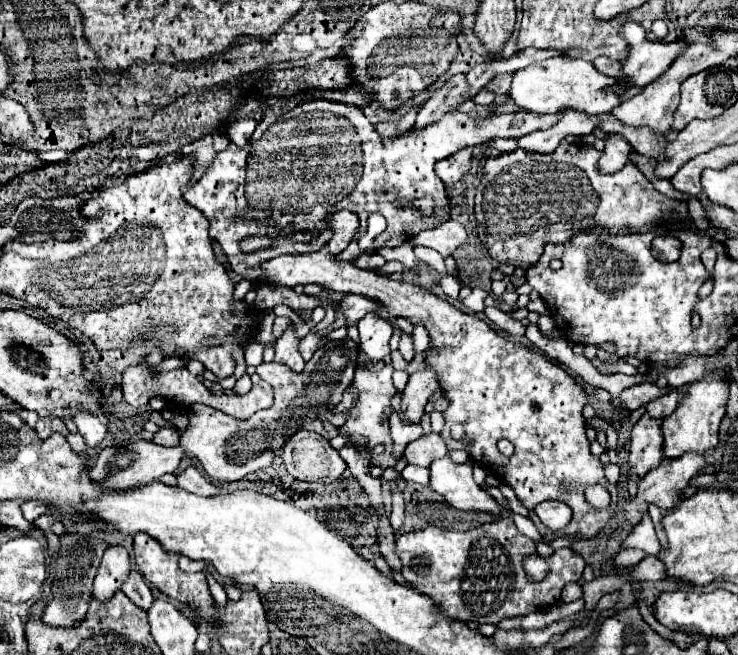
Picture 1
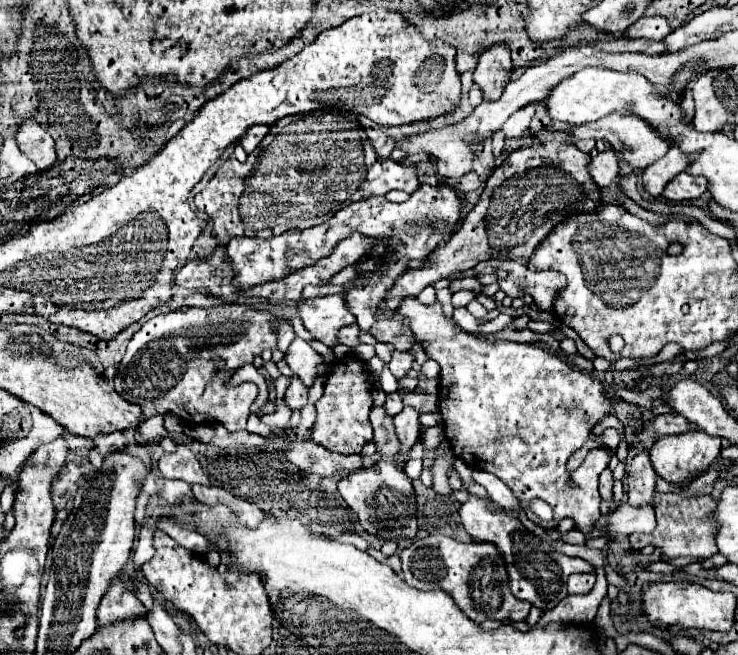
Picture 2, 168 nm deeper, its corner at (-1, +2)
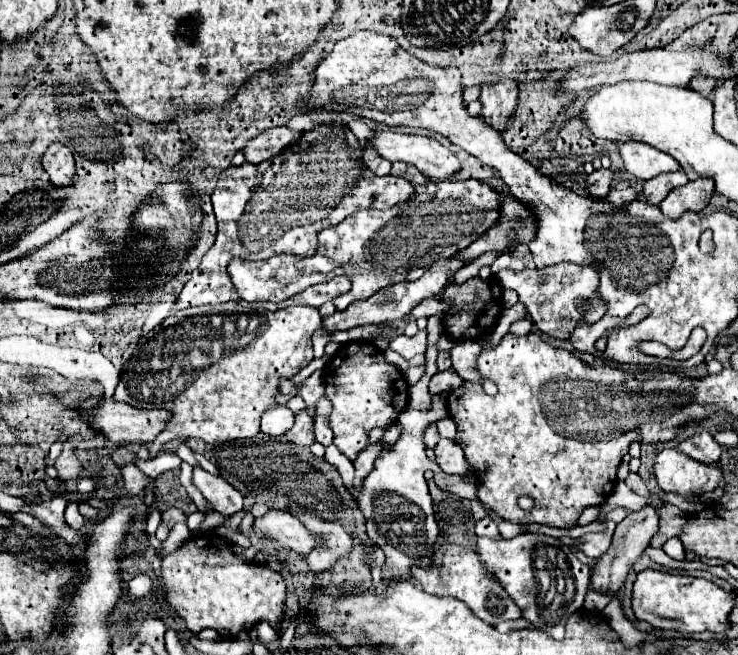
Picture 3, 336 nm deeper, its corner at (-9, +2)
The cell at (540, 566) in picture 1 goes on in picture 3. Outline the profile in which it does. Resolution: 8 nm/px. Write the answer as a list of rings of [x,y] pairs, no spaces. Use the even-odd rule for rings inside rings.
[[[521,533],[513,539],[477,537],[477,553],[485,569],[495,573],[533,627],[547,631],[553,639],[565,635],[565,621],[581,609],[591,583],[591,569],[583,565],[565,543],[537,533]]]

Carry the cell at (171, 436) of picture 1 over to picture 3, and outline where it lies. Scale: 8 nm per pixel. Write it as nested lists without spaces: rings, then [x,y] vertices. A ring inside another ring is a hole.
[[[199,465],[193,467],[193,485],[203,493],[213,509],[223,515],[233,515],[243,507],[243,495],[235,487],[231,487],[223,477],[207,473]]]

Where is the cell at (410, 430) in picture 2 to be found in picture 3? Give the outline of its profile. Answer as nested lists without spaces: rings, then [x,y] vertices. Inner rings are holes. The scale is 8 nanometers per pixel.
[[[439,395],[432,397],[434,405],[427,411],[417,411],[409,406],[397,419],[401,427],[401,435],[395,441],[391,449],[383,449],[381,457],[375,461],[373,471],[363,479],[361,487],[355,487],[355,467],[353,463],[339,453],[339,449],[331,443],[325,447],[325,459],[335,465],[343,477],[343,485],[353,495],[359,511],[365,515],[367,535],[369,539],[385,551],[385,567],[383,567],[383,579],[401,579],[409,573],[411,565],[429,565],[429,557],[433,555],[433,543],[439,535],[439,527],[433,517],[433,503],[431,495],[427,491],[427,483],[423,473],[431,467],[435,467],[433,461],[425,455],[425,441],[423,433],[427,425],[448,417],[446,400]]]

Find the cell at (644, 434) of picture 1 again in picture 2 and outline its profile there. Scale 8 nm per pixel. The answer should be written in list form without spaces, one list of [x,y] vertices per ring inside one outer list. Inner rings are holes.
[[[641,451],[629,465],[629,475],[627,475],[627,495],[629,495],[629,505],[631,507],[643,507],[653,501],[655,493],[655,471],[649,461],[649,453]]]

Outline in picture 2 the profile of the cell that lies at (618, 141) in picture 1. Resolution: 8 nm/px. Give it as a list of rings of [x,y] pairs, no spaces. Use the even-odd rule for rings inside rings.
[[[611,149],[599,153],[595,159],[591,159],[591,163],[589,163],[589,173],[591,173],[593,181],[595,181],[599,187],[609,187],[611,183],[615,183],[615,179],[619,177],[617,153],[613,153]]]

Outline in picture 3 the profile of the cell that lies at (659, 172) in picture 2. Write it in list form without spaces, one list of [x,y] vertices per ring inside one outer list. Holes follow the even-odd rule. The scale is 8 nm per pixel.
[[[683,169],[673,171],[673,173],[661,173],[661,175],[657,175],[657,177],[653,177],[653,179],[649,179],[649,181],[645,183],[643,195],[645,195],[645,199],[647,199],[649,203],[659,205],[659,203],[669,195],[671,189],[675,189],[675,187],[679,187],[679,185],[685,185],[687,181],[689,181],[689,179],[687,179],[687,175],[685,175]]]

